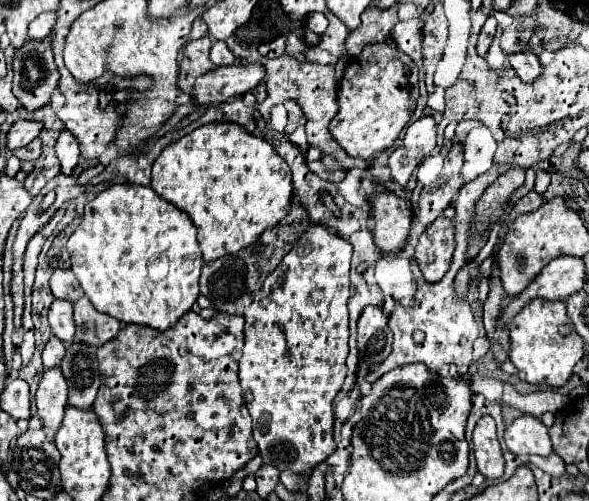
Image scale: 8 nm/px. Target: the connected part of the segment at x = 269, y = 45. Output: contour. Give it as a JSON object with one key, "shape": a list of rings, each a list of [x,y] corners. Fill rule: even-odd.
{"shape":[[[280,35],[271,41],[267,41],[258,45],[258,51],[268,58],[277,58],[285,52],[286,36]]]}

